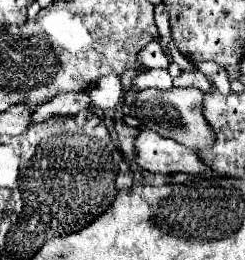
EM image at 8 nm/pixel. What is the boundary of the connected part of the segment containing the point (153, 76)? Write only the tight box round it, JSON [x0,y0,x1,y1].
[124,69,172,95]

